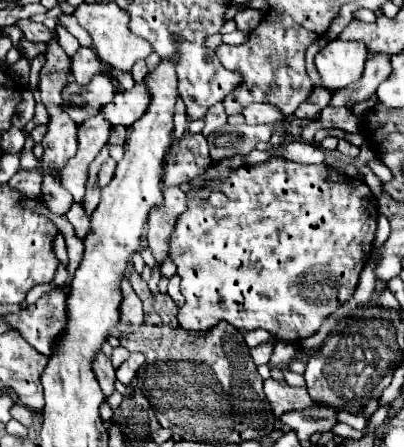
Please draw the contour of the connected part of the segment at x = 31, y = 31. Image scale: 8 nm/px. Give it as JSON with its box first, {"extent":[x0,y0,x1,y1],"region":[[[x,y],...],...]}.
{"extent":[16,20,56,42],"region":[[[18,20],[16,26],[22,30],[22,34],[30,40],[30,42],[50,42],[56,32],[54,30],[48,30],[44,24],[40,22],[34,22],[34,20]]]}

